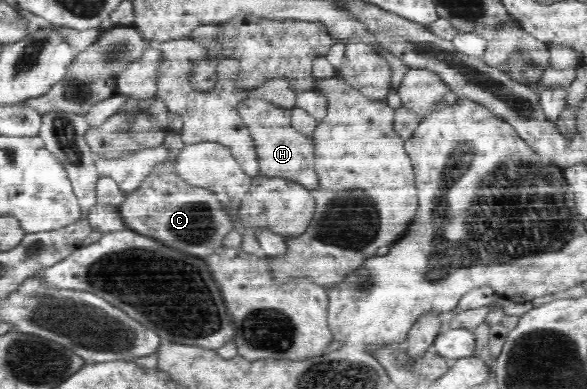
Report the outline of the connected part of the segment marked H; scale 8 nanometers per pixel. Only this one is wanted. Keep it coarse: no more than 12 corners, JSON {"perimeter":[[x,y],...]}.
{"perimeter":[[246,98],[260,176],[311,190],[315,141],[293,128],[291,109]]}

